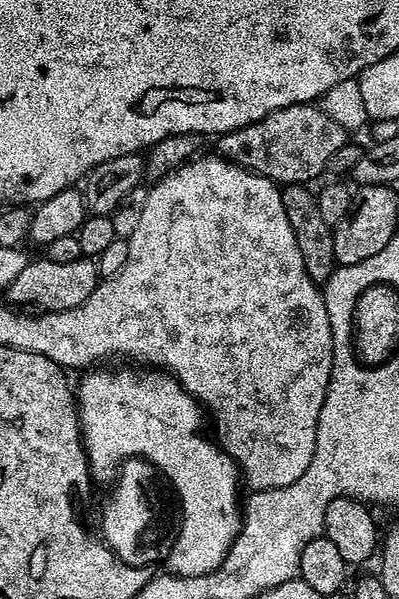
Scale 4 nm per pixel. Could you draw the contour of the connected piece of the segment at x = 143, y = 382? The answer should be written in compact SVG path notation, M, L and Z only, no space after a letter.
M102 370L87 371L82 385L76 388L83 437L91 445L101 440L114 443L119 457L147 460L168 484L170 479L169 487L180 509L180 523L168 557L169 571L175 576L215 572L242 528L238 465L213 439L202 437L203 409L182 389L179 380L161 370L98 371Z

